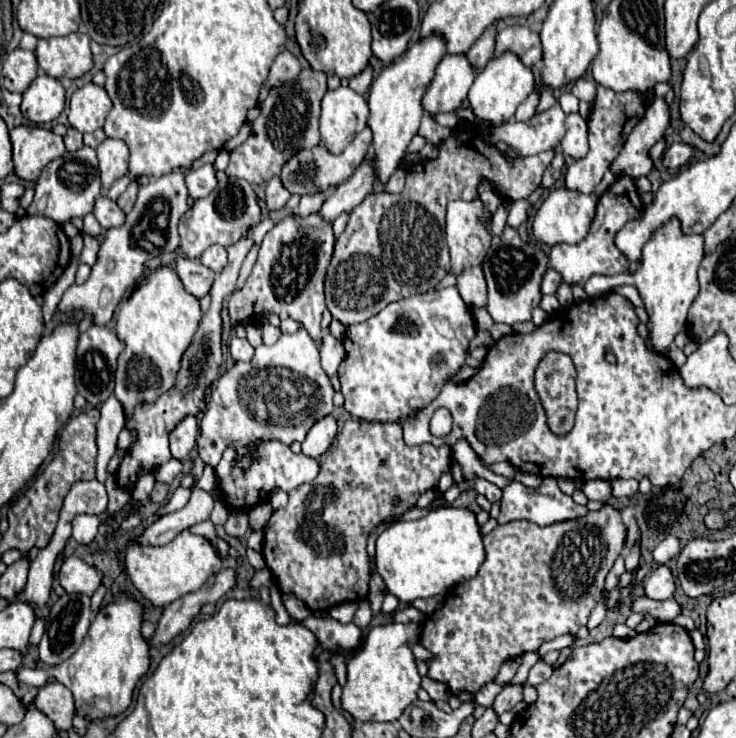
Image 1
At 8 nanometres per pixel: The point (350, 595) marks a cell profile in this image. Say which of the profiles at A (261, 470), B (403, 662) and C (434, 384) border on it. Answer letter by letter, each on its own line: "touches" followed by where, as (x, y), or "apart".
A: touches (307, 481)
B: apart
C: touches (374, 421)

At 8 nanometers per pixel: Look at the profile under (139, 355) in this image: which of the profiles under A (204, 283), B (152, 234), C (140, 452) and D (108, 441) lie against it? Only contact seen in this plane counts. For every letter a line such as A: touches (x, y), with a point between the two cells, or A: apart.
A: touches (183, 283)
B: touches (116, 309)
C: touches (176, 372)
D: touches (120, 403)

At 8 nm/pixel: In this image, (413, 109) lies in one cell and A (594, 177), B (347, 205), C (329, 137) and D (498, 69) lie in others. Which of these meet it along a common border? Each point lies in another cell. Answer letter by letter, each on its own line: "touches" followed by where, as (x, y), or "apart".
A: apart
B: touches (375, 175)
C: touches (368, 109)
D: apart

